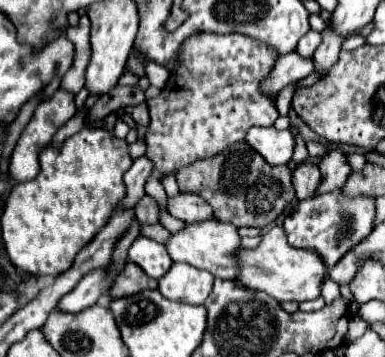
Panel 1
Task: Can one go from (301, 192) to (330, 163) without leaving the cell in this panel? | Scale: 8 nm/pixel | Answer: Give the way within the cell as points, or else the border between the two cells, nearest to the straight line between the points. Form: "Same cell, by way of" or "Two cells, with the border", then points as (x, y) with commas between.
Two cells, with the border (317, 194), (318, 187), (321, 183), (321, 171), (317, 164), (318, 159)

